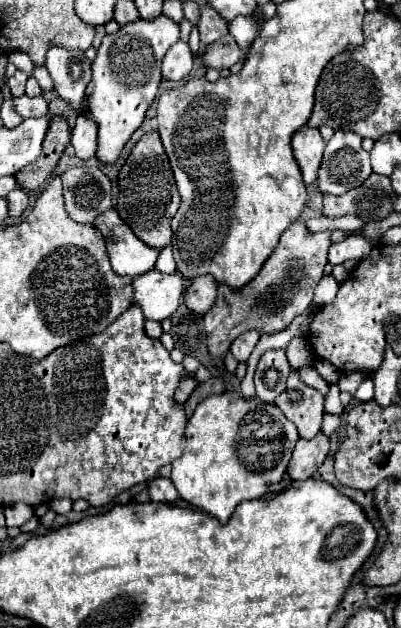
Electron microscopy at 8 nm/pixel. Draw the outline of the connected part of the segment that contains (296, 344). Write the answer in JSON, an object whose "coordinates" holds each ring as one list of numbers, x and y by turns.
{"coordinates":[[293,338,287,348,287,360,291,364,291,368,303,368,303,366,311,366,313,360,309,358,307,350,305,350,305,338]]}

